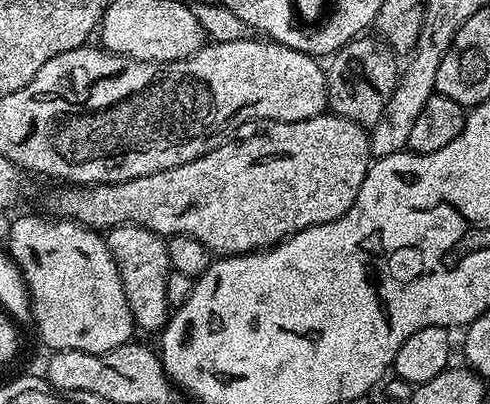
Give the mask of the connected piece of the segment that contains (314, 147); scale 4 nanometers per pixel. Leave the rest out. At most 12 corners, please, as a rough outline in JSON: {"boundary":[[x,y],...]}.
{"boundary":[[255,119],[175,169],[62,186],[60,218],[217,257],[344,217],[369,131]]}

